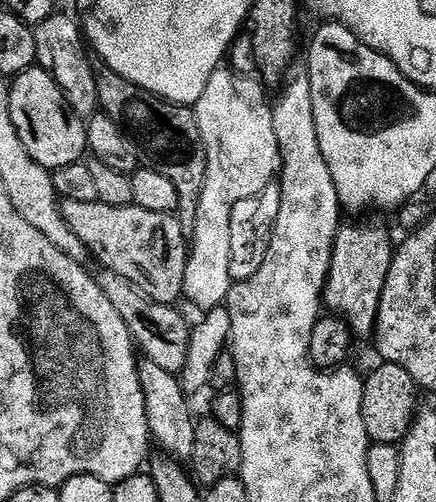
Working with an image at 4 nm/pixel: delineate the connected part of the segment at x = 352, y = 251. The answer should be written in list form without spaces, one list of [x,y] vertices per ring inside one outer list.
[[[348,223],[338,230],[333,239],[331,269],[325,282],[323,303],[338,319],[348,323],[354,336],[372,336],[377,329],[377,314],[383,297],[383,285],[391,269],[395,242],[385,227],[364,227],[361,223]]]

